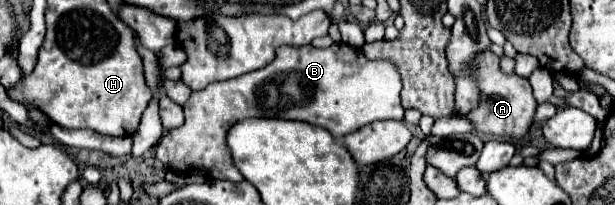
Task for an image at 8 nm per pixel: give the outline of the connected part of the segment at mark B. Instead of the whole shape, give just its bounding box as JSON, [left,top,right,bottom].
[156,43,404,183]

